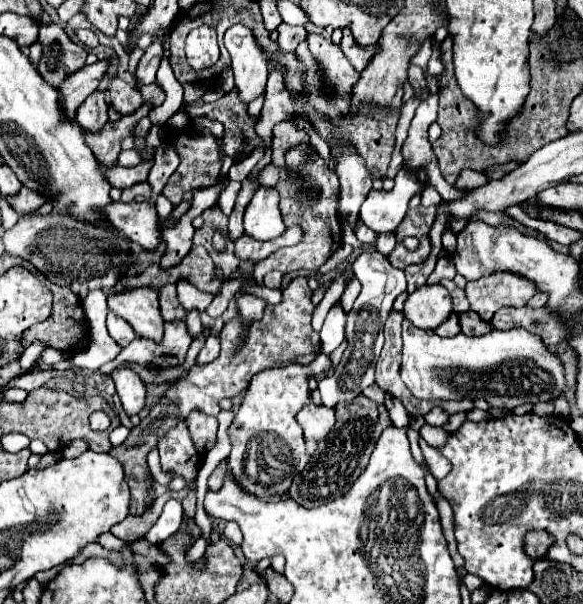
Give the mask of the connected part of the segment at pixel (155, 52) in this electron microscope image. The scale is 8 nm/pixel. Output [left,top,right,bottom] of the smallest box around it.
[136,38,162,86]

